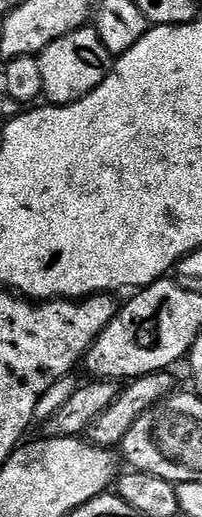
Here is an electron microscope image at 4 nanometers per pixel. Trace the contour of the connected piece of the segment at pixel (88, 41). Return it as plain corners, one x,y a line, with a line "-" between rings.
85,27
70,35
62,35
62,39
54,39
50,47
38,54
36,62
38,67
42,67
43,100
53,105
72,105
90,95
90,91
97,89
108,78
114,57
106,51
95,28

